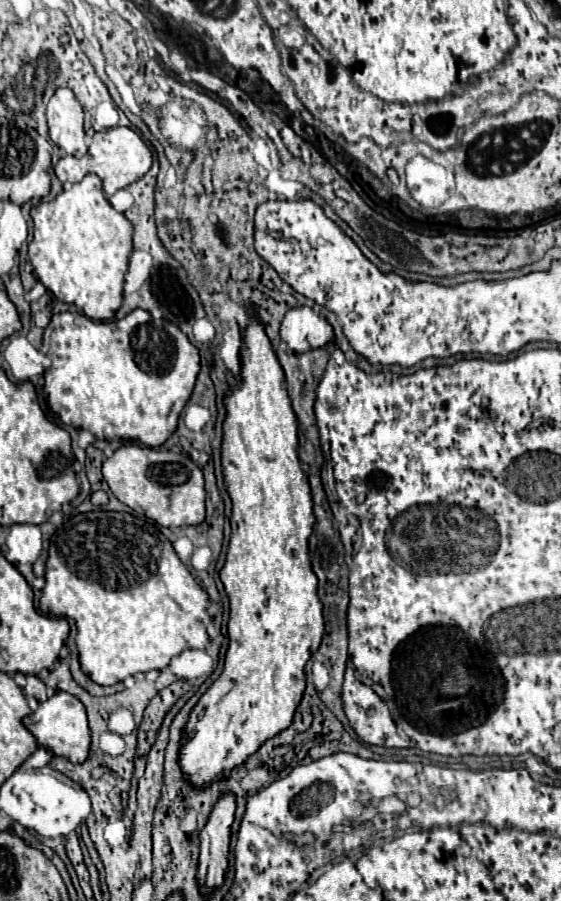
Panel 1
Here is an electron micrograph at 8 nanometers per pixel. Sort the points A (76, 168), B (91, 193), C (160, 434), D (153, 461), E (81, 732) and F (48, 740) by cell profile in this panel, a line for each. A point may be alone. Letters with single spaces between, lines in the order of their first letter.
A
B
C
D
E F

